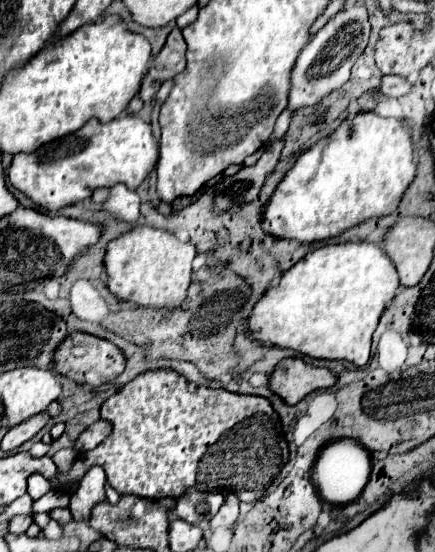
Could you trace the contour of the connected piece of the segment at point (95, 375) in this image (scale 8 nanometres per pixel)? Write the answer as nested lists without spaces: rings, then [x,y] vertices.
[[[73,332],[67,336],[67,340],[63,340],[63,344],[59,344],[59,348],[55,350],[55,368],[53,372],[77,382],[77,384],[87,384],[87,386],[99,386],[105,382],[115,380],[125,368],[125,356],[119,348],[115,348],[111,342],[91,336],[91,334],[83,334],[83,332]]]

